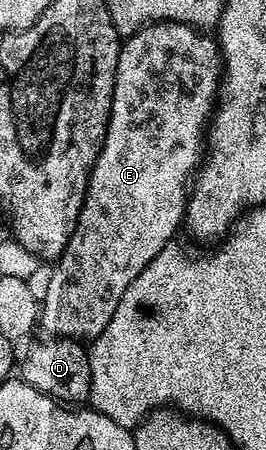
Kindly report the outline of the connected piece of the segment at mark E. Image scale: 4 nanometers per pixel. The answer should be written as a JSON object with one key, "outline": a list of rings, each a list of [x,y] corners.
{"outline":[[[156,22],[139,29],[121,44],[114,95],[112,96],[112,114],[108,120],[108,134],[104,137],[104,143],[100,146],[100,154],[92,168],[86,199],[82,203],[82,211],[76,229],[72,232],[72,238],[66,251],[60,256],[60,260],[55,262],[53,269],[56,270],[53,271],[52,278],[48,281],[48,290],[42,293],[42,308],[38,325],[41,330],[44,328],[48,332],[45,334],[49,338],[85,339],[84,337],[88,337],[87,339],[94,339],[98,336],[106,327],[106,323],[110,323],[122,295],[126,295],[126,287],[130,287],[130,283],[134,283],[134,279],[138,279],[138,275],[142,275],[144,268],[175,238],[172,236],[176,233],[176,227],[181,226],[184,218],[186,190],[189,188],[190,178],[204,153],[204,134],[218,95],[218,70],[221,65],[219,44],[207,32],[197,31],[191,25]]]}

